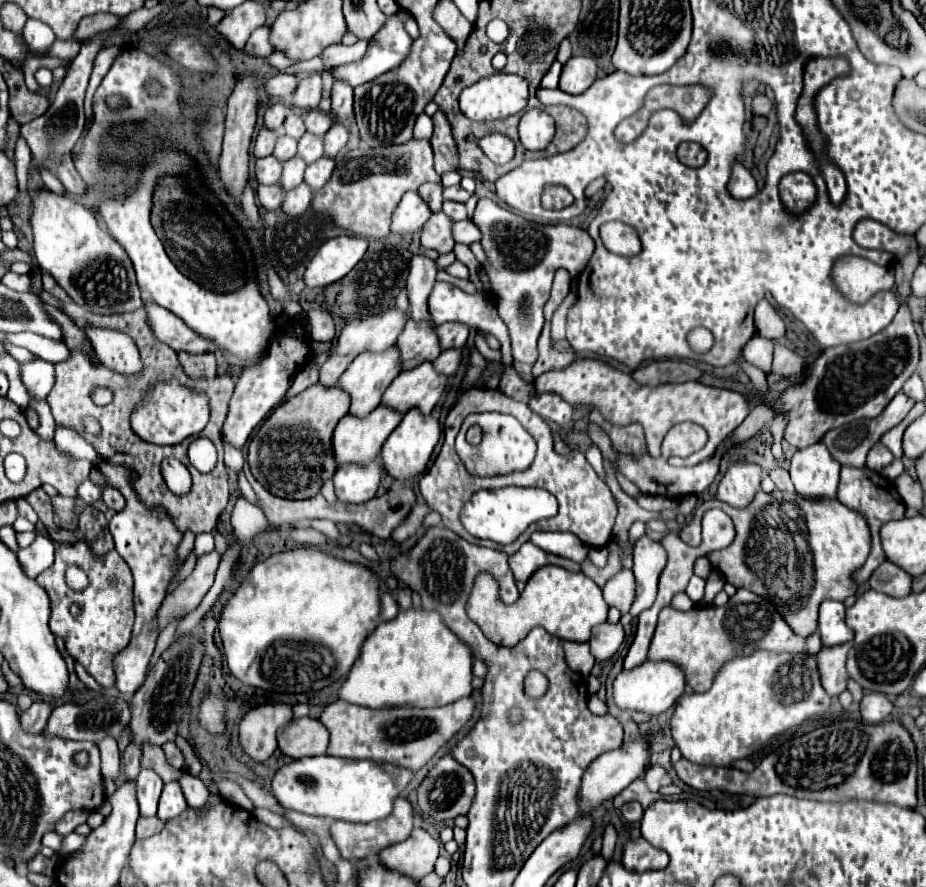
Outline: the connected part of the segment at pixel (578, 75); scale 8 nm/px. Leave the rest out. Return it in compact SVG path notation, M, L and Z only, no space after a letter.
M572 57L564 67L560 75L560 89L564 93L582 93L586 91L594 79L596 79L596 63L594 59L586 57Z

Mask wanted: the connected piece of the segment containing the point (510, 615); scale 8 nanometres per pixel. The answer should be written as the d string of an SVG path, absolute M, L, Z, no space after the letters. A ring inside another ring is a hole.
M542 567L526 583L518 601L512 605L502 603L499 585L489 573L480 573L466 605L468 617L478 623L482 633L500 647L514 647L534 627L544 627L560 641L588 641L590 631L602 625L608 615L608 605L602 597L602 589L584 573L572 573L560 567Z

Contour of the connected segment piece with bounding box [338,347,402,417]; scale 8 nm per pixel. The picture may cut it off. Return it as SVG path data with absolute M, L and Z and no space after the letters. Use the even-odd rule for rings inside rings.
M390 347L378 355L370 355L370 353L362 353L358 355L348 369L342 373L342 379L338 379L338 387L342 387L342 391L346 391L350 395L350 415L354 417L366 417L370 411L374 411L380 405L382 393L386 391L386 387L398 377L400 373L400 365L398 365L398 349Z

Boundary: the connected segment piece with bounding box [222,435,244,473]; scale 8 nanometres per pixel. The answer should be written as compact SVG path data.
M222 435L222 443L224 443L224 463L230 469L230 473L238 473L244 465L244 455L240 447L234 447L230 443L226 443L224 435Z

